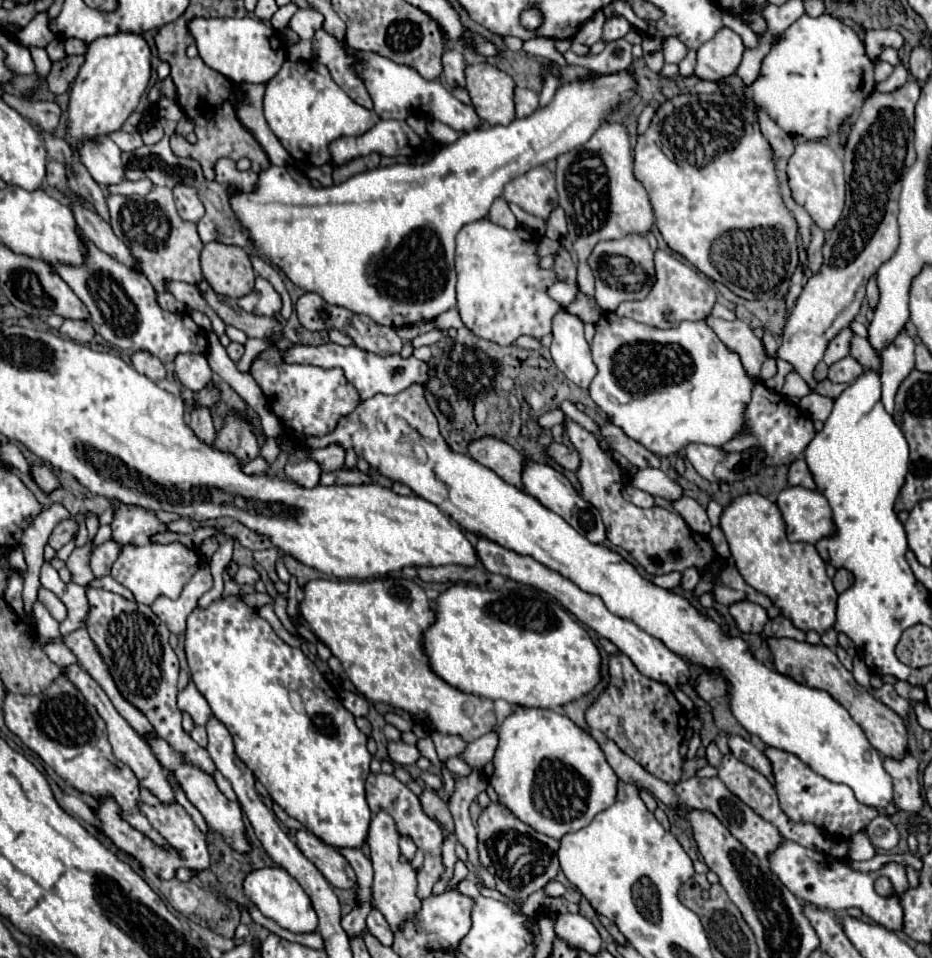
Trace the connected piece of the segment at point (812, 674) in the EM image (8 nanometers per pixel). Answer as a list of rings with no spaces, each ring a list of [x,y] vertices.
[[[769,638],[767,646],[775,656],[777,672],[793,678],[797,684],[803,684],[803,686],[807,684],[809,688],[829,692],[841,706],[847,708],[851,718],[861,726],[861,730],[869,738],[871,746],[881,756],[893,758],[893,760],[903,760],[909,754],[909,732],[905,728],[903,718],[897,712],[893,712],[891,708],[887,708],[883,702],[875,700],[865,688],[861,688],[855,682],[853,674],[849,670],[845,670],[845,666],[839,662],[839,658],[835,656],[833,650],[829,650],[827,646],[811,646],[807,642],[795,642],[789,638],[779,638],[779,640]]]

